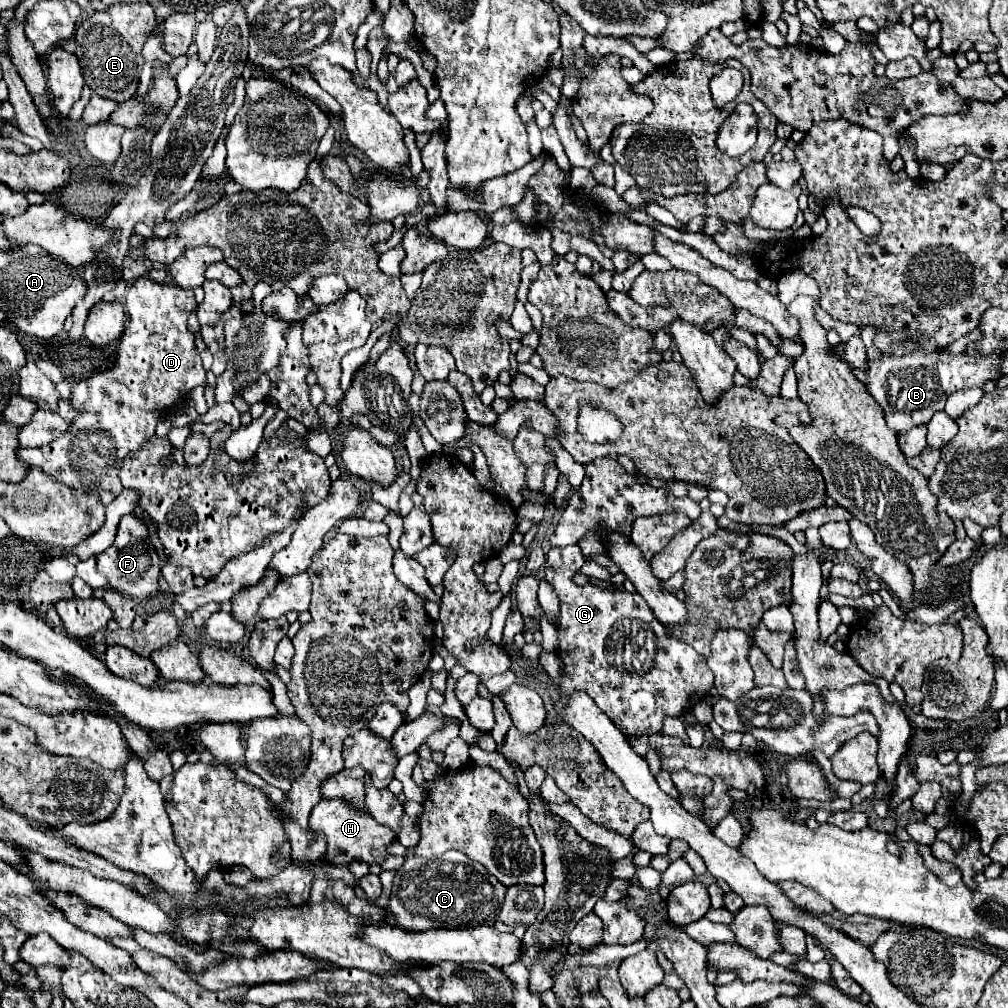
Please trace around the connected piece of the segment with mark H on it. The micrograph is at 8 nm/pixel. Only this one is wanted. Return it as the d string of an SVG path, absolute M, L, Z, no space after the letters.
M336 798L336 800L322 800L310 812L310 828L326 832L328 838L328 860L330 864L350 864L352 860L362 860L368 864L382 864L388 854L386 848L396 842L396 834L392 828L378 824L366 810L356 808L354 804Z

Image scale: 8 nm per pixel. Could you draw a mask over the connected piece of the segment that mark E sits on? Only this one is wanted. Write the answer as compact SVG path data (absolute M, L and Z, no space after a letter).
M146 2L146 4L114 4L110 6L108 12L96 12L78 26L74 34L76 56L80 60L84 80L94 94L116 102L126 102L136 96L140 70L144 64L140 50L156 24L158 20L154 16L154 8Z

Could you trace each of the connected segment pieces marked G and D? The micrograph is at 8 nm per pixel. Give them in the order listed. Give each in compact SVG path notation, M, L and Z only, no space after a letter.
M564 546L552 548L544 562L545 578L554 586L560 598L560 622L558 630L558 654L562 658L562 678L560 684L570 690L584 690L596 706L618 726L618 730L626 728L626 732L634 732L634 736L658 734L662 728L664 716L682 716L692 710L692 706L706 698L714 674L706 664L706 656L698 654L688 644L674 640L668 630L658 622L658 618L650 612L646 600L642 596L628 594L626 590L606 590L600 586L576 586L572 576L584 564L584 556L580 546Z
M144 276L128 286L124 306L128 324L120 338L120 346L114 352L114 366L96 372L72 388L70 402L74 408L82 410L82 414L70 424L70 432L50 442L48 446L18 450L18 456L24 462L42 468L46 474L62 480L64 484L70 484L72 488L90 488L90 492L112 490L114 494L120 494L122 484L116 478L118 464L128 456L128 452L136 452L150 436L154 436L156 422L166 408L174 406L178 398L186 398L196 384L206 382L206 372L194 346L194 334L188 330L188 316L198 306L192 290L184 290L174 284L160 284Z

